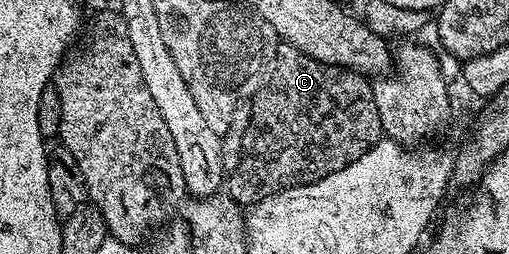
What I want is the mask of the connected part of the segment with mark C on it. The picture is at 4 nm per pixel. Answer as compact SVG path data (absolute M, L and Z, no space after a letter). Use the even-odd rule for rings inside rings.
M285 44L279 45L266 81L249 99L248 106L250 123L242 138L242 155L235 166L233 163L228 178L228 193L243 208L249 208L282 190L319 182L332 172L340 172L340 168L360 160L360 156L364 156L364 152L368 152L383 137L374 87L367 75L347 70L344 66L312 60L312 56L304 56L304 52Z

